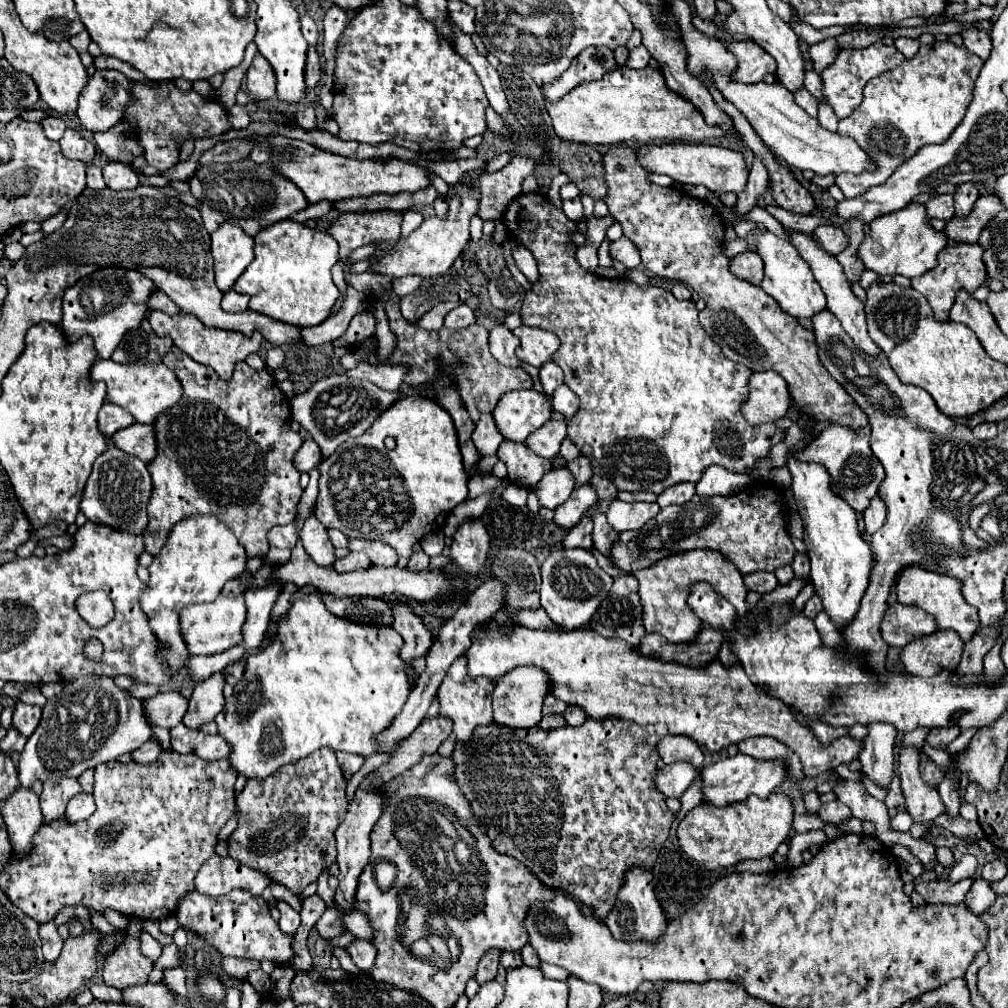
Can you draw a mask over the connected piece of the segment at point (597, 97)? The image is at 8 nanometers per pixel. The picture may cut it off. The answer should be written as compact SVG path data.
M621 66L597 82L583 82L561 102L547 104L555 134L563 140L585 144L653 144L653 142L703 142L705 138L739 136L735 128L721 130L705 122L693 102L673 92L661 68Z

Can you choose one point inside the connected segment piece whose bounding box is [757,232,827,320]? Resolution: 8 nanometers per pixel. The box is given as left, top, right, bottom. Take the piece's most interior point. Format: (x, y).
(788, 279)

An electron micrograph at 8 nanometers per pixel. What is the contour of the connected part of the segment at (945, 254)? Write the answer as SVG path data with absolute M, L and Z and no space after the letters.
M955 246L955 248L945 248L937 256L937 266L935 268L931 268L923 276L911 280L911 286L915 290L919 290L929 300L929 304L931 304L931 308L933 308L933 312L935 312L935 316L939 320L947 320L949 318L949 310L953 306L953 300L955 300L955 294L959 292L959 288L965 288L969 292L975 292L975 288L979 288L987 280L983 252L985 250L981 250L981 246Z

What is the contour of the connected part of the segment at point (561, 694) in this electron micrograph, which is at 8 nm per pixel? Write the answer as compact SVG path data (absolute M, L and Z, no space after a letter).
M519 624L511 626L511 630L505 630L505 626L501 626L499 632L497 628L489 630L489 626L477 628L473 632L473 644L463 656L467 658L467 670L471 678L485 676L485 678L497 680L507 672L515 670L517 666L537 666L549 678L549 694L567 704L581 706L587 712L587 716L595 720L623 718L623 720L633 720L641 726L665 722L671 736L687 734L697 744L705 746L709 752L719 752L729 744L739 744L747 736L775 736L779 742L789 746L799 756L803 774L807 778L827 774L835 770L839 764L851 762L861 752L861 744L857 740L851 740L849 736L839 738L839 742L833 742L833 746L821 746L813 730L799 724L793 718L791 710L779 698L769 696L761 686L753 684L739 664L725 668L719 660L713 660L701 668L691 668L679 662L665 662L653 656L645 656L637 648L629 646L627 642L619 638L601 638L599 634L593 634L593 630L573 630L573 632L531 630Z

